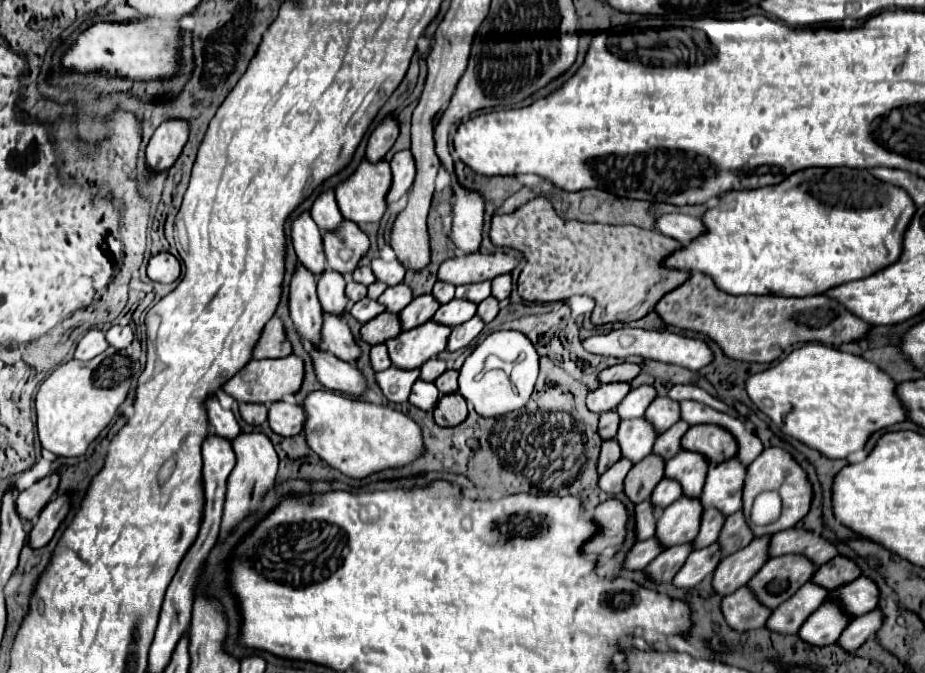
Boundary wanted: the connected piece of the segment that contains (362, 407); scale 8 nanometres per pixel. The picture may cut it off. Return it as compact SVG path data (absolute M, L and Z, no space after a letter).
M328 389L308 393L304 399L304 435L308 447L330 467L348 477L362 479L386 467L400 467L414 461L422 451L420 427L404 413L386 405L352 399Z

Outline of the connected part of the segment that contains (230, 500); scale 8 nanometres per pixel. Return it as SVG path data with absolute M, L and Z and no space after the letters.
M240 433L232 441L232 449L236 453L236 465L226 483L226 501L222 513L222 535L226 535L244 515L258 511L258 499L272 487L278 469L278 455L264 433Z

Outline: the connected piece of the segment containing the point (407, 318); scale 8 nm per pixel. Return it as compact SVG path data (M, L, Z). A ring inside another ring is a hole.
M422 295L422 297L412 299L412 303L406 309L402 309L402 313L400 313L402 331L424 325L426 321L432 319L432 315L438 311L438 307L440 307L440 303L432 295Z

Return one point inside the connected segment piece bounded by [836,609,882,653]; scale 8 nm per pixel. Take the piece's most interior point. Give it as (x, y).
(858, 630)

